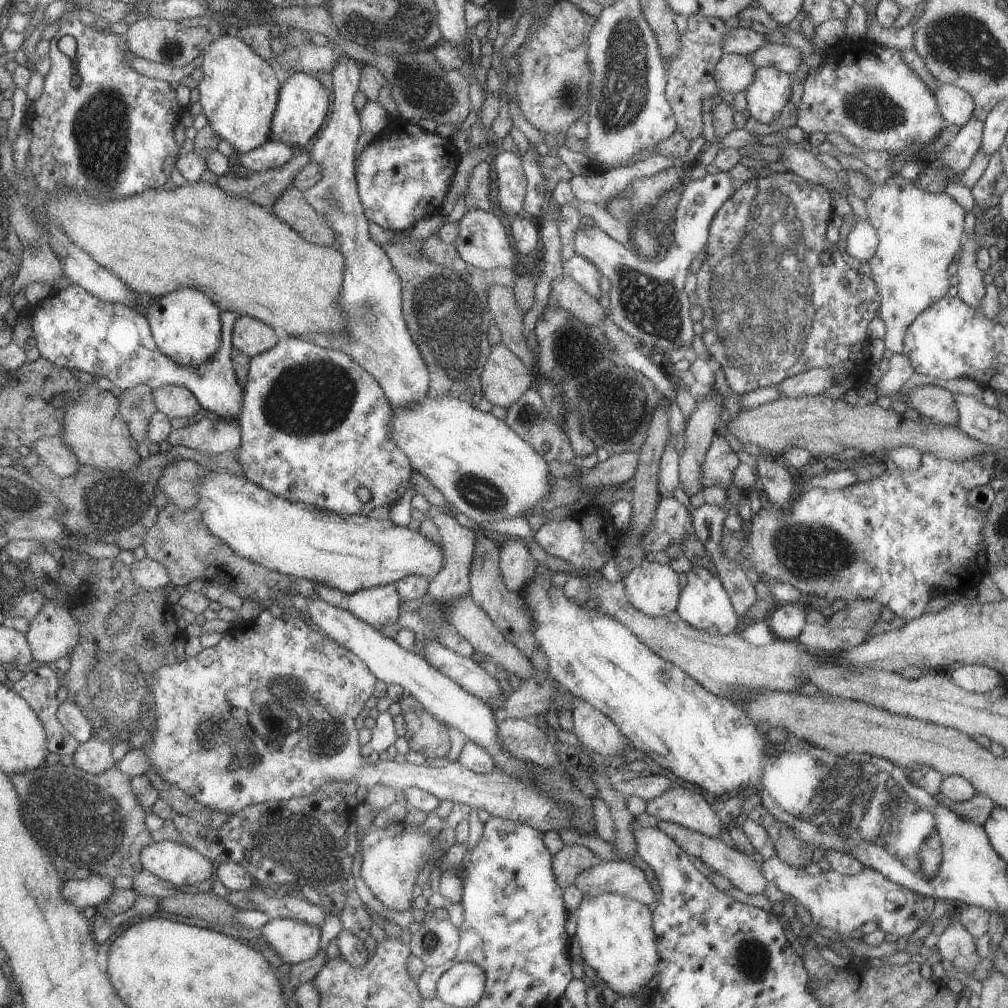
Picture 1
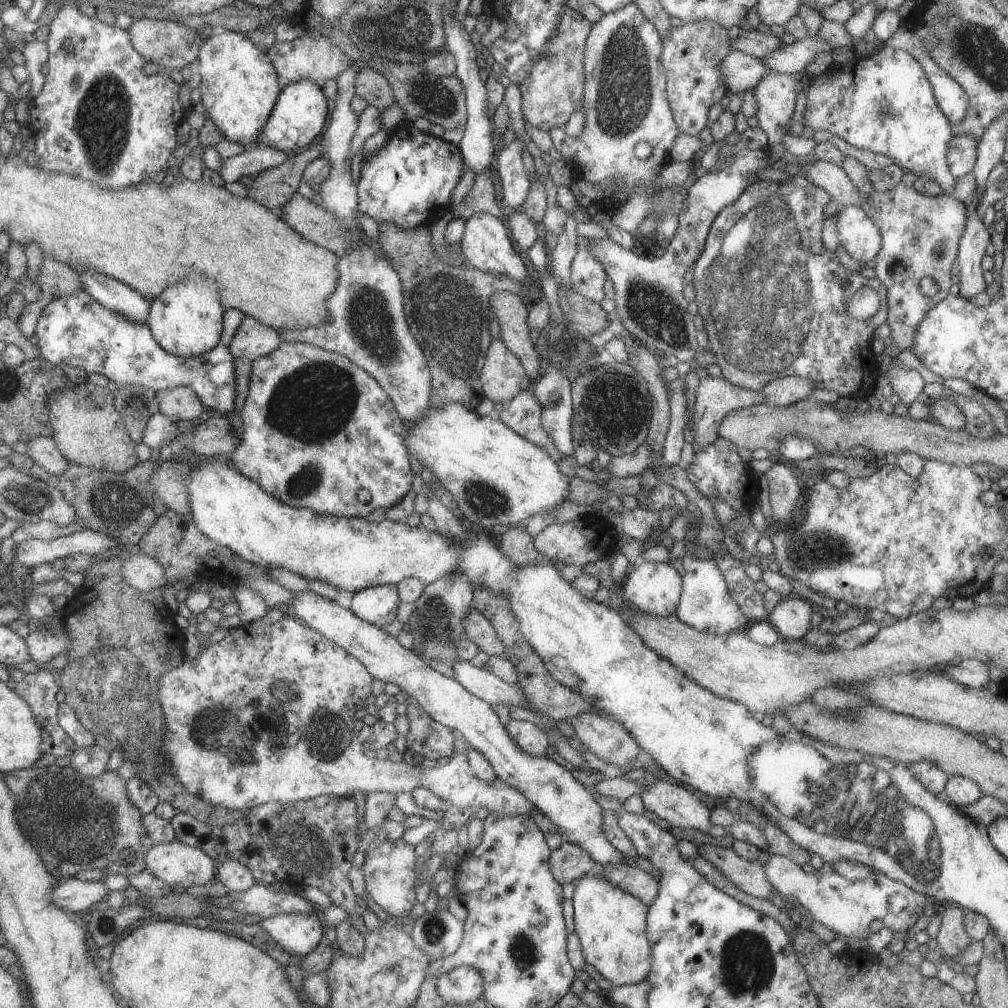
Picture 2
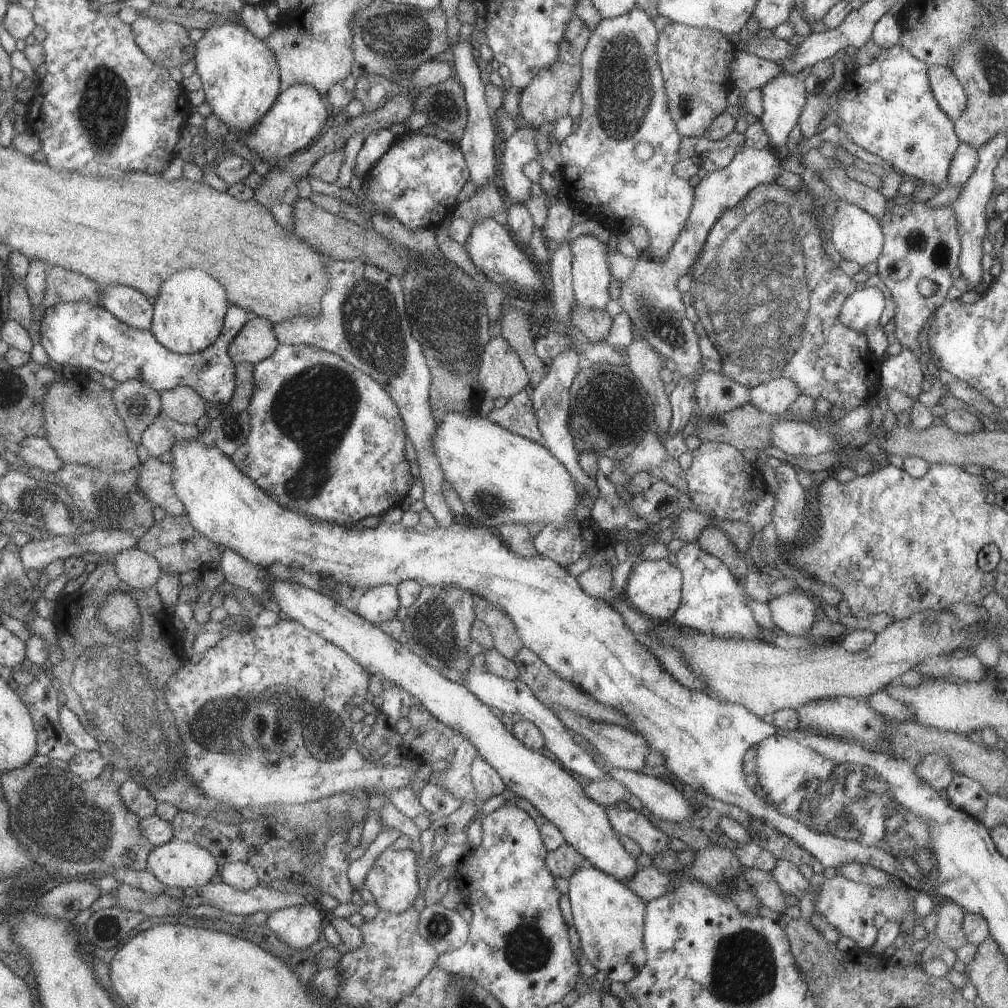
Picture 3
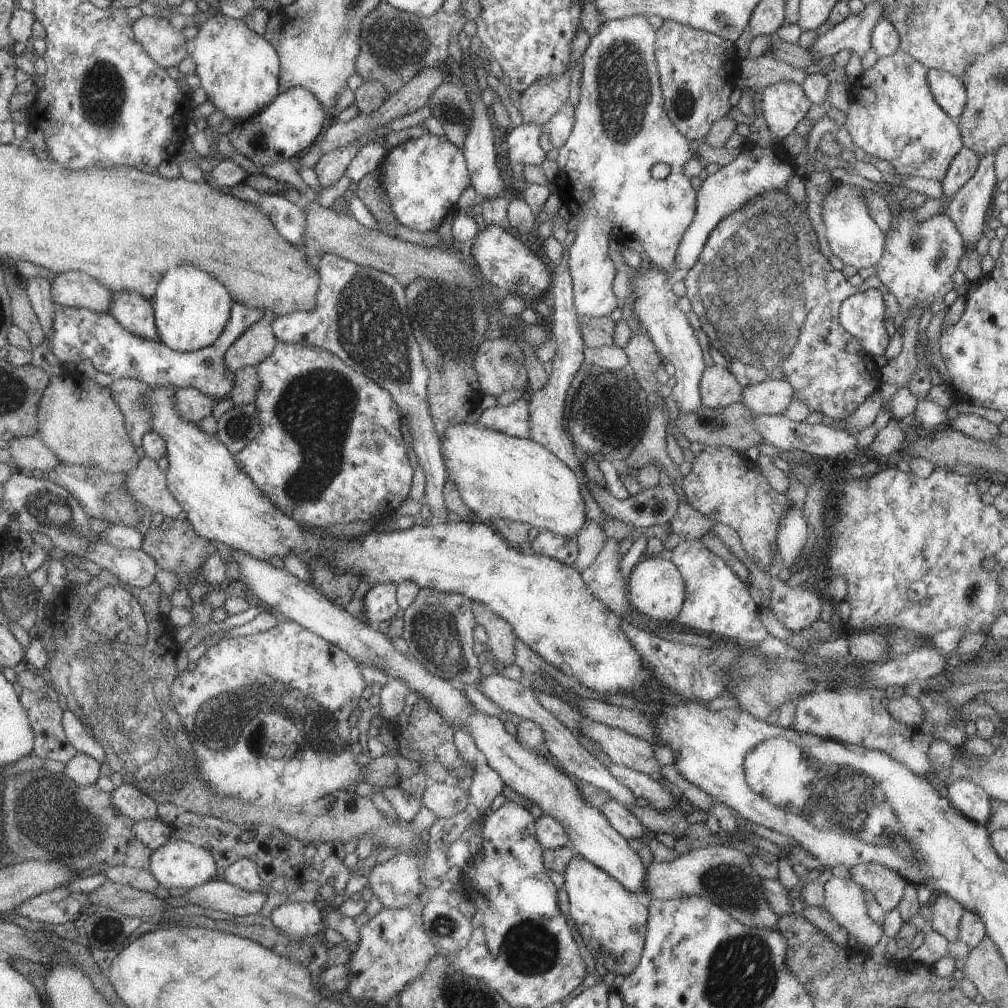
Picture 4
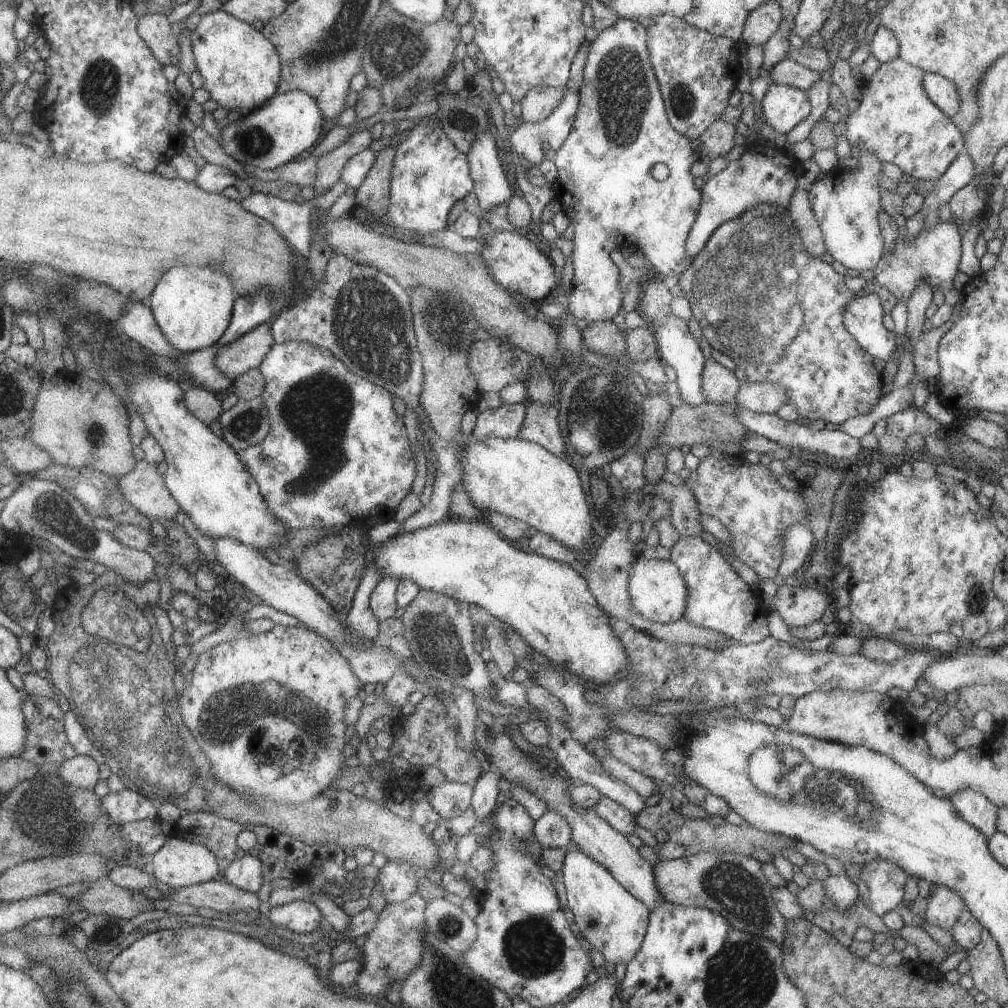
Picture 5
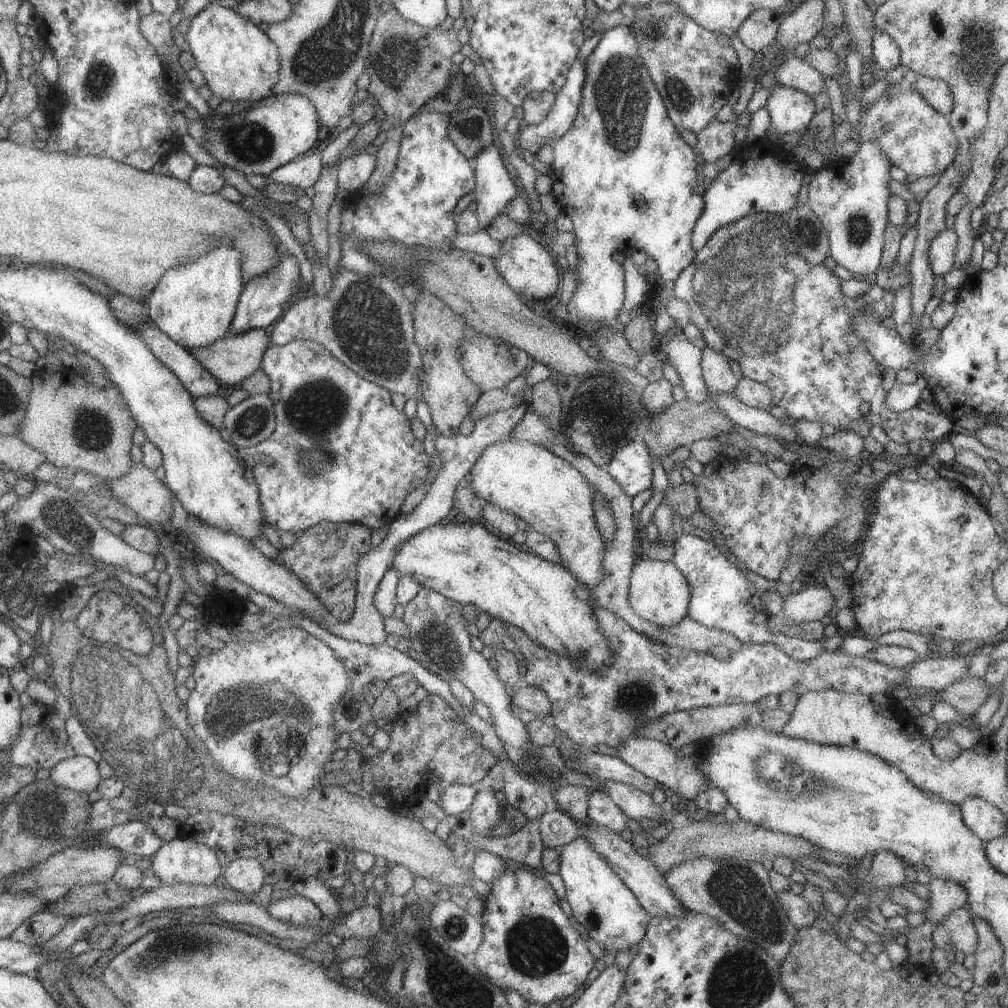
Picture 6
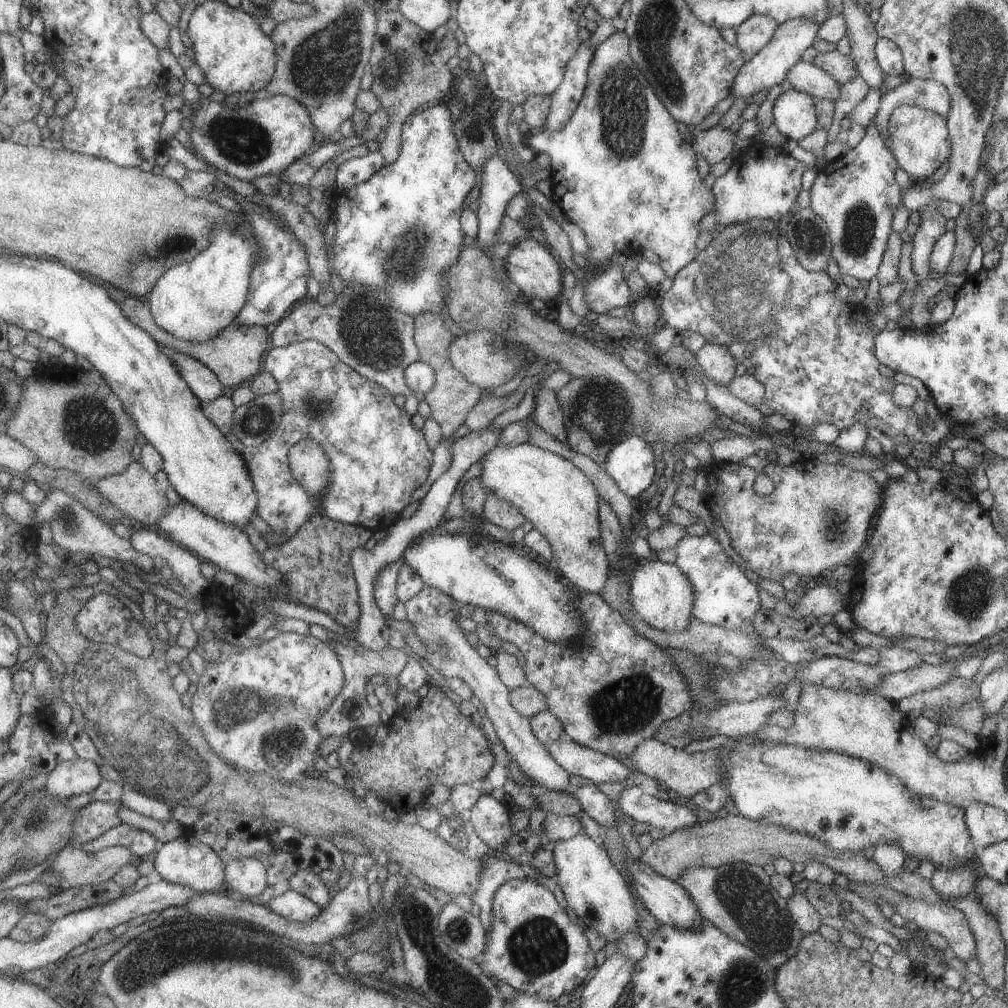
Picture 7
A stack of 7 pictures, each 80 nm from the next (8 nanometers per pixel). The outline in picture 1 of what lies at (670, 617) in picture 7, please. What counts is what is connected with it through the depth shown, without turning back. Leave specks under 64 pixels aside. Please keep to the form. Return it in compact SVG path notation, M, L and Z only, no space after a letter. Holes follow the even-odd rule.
M643 561L622 579L627 602L651 617L676 612L679 578L669 564Z

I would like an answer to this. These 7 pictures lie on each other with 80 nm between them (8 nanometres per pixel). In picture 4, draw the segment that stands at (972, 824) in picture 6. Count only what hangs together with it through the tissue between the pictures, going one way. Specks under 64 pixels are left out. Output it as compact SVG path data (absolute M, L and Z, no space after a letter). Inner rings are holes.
M955 779L942 793L961 814L985 826L990 813L990 798L981 786L967 779Z

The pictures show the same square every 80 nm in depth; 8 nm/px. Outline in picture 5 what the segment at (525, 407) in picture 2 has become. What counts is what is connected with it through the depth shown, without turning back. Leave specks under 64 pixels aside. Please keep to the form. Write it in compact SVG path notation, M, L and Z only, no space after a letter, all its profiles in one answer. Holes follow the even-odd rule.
M522 403L501 405L477 413L471 434L479 440L481 437L496 436L518 438L526 408Z

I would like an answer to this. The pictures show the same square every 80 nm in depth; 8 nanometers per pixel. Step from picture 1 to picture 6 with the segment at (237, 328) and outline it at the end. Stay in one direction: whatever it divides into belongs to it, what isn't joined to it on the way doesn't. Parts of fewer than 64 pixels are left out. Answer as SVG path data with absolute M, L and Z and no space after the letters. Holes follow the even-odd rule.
M258 328L237 333L212 342L209 346L190 348L188 351L210 375L221 382L224 391L236 388L239 381L260 368L264 350L270 343L268 330Z

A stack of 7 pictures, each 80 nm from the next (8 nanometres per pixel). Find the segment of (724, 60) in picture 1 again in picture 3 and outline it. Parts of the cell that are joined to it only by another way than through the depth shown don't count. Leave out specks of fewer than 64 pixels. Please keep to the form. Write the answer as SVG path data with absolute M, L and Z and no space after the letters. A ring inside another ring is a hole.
M735 49L728 62L731 86L741 92L760 88L781 72L776 62L759 58L747 51Z

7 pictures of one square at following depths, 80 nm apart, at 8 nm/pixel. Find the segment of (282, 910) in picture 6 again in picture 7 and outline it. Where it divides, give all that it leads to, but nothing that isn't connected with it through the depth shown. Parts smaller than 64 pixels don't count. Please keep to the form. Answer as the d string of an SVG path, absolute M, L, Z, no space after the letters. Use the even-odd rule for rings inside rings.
M293 890L285 891L276 897L271 897L266 903L269 910L290 921L300 923L311 922L322 911L314 902L306 896Z

